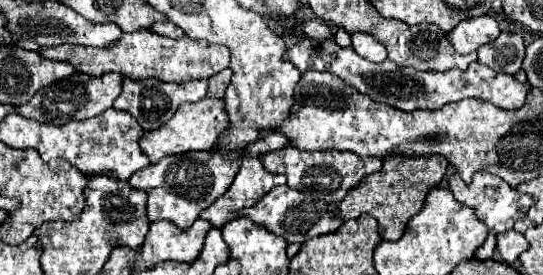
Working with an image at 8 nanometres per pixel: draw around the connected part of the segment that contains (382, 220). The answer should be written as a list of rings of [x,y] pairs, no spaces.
[[[396,155],[392,159],[384,159],[382,171],[364,177],[360,185],[348,191],[346,199],[342,199],[340,203],[328,205],[328,213],[342,221],[368,213],[378,221],[378,233],[382,235],[382,239],[396,241],[402,237],[408,221],[424,207],[428,191],[442,183],[446,169],[448,161],[444,159],[444,155],[432,155],[428,159],[400,159],[400,155]]]

